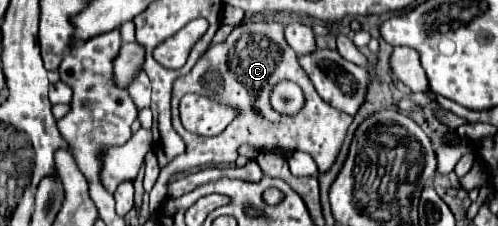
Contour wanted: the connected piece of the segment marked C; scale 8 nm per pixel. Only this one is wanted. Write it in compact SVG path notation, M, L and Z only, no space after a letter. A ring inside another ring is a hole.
M241 22L225 42L213 44L203 58L195 64L195 68L187 74L175 80L173 84L173 128L187 144L187 152L175 158L169 166L161 168L159 180L151 190L151 210L159 206L159 202L167 196L167 184L169 178L177 172L185 172L195 166L203 164L221 164L221 162L235 162L237 150L243 144L253 146L259 152L273 152L273 150L285 150L285 152L307 152L317 162L319 172L325 172L333 166L333 162L339 156L339 150L343 146L347 128L351 126L353 118L349 114L343 114L341 110L335 110L331 104L321 100L317 90L313 88L309 76L299 66L295 52L287 44L283 36L283 26L275 22ZM223 80L223 88L221 88ZM281 80L291 80L301 86L305 104L299 110L299 114L287 116L279 114L271 108L269 96L273 92L273 86ZM185 94L203 94L219 104L229 104L237 110L235 120L221 132L219 136L197 136L187 132L181 126L179 120L179 100Z

